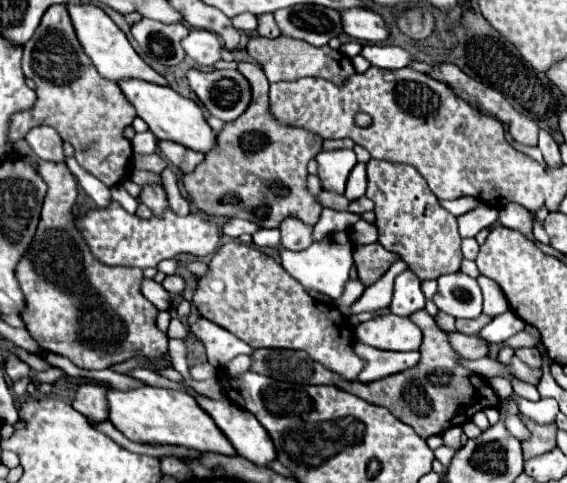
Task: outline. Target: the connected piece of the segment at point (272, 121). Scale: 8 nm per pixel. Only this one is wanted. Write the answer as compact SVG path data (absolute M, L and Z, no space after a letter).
M239 62L237 70L251 82L251 104L241 118L227 122L217 134L217 148L191 174L183 176L191 200L207 214L245 218L261 228L277 228L287 216L315 224L321 204L307 190L307 164L321 150L321 138L305 128L281 124L273 116L269 108L269 82L259 64Z

